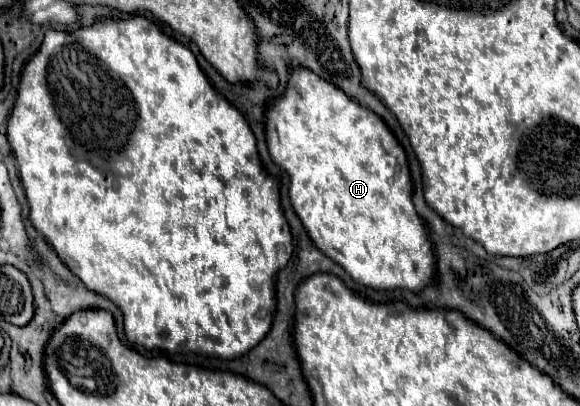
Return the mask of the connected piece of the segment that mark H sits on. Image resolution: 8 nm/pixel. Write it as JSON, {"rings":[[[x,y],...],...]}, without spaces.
{"rings":[[[294,68],[290,72],[290,82],[288,82],[288,90],[282,98],[274,100],[268,110],[266,110],[266,140],[268,140],[268,150],[272,160],[282,166],[288,176],[290,176],[290,202],[298,214],[298,218],[302,220],[304,228],[308,230],[312,242],[326,254],[330,256],[334,262],[338,262],[350,276],[354,282],[374,288],[374,290],[412,290],[414,294],[420,294],[436,276],[436,256],[434,256],[434,248],[428,236],[428,228],[426,222],[420,218],[420,214],[416,212],[414,204],[412,204],[412,180],[410,180],[410,168],[408,168],[408,160],[404,154],[404,148],[398,144],[398,140],[392,136],[392,132],[388,130],[386,122],[374,114],[372,110],[360,106],[356,100],[350,100],[340,88],[334,88],[334,84],[322,80],[318,74],[306,70],[306,68]]]}

